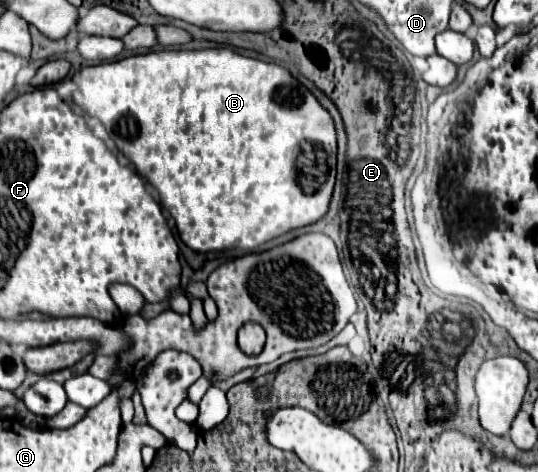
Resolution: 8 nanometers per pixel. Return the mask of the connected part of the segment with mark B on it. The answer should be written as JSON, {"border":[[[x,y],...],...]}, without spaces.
{"border":[[[230,48],[164,50],[164,52],[150,52],[144,56],[130,56],[130,58],[118,60],[118,62],[110,62],[110,64],[88,66],[88,68],[80,70],[78,74],[74,74],[72,80],[74,80],[74,84],[78,84],[78,90],[74,92],[74,102],[86,114],[98,118],[104,124],[104,128],[108,130],[116,148],[120,148],[124,152],[124,156],[136,166],[138,174],[148,178],[148,182],[152,182],[152,186],[160,192],[162,204],[176,220],[178,234],[188,248],[192,248],[196,252],[212,252],[212,250],[228,250],[228,248],[242,248],[242,250],[254,252],[258,246],[262,246],[290,230],[310,226],[328,214],[332,194],[304,194],[296,182],[294,164],[296,164],[302,140],[314,140],[314,142],[322,142],[324,146],[338,148],[334,120],[328,114],[328,110],[318,102],[318,98],[304,84],[300,84],[284,66],[274,64],[274,62],[246,58],[246,56],[232,52]]]}

